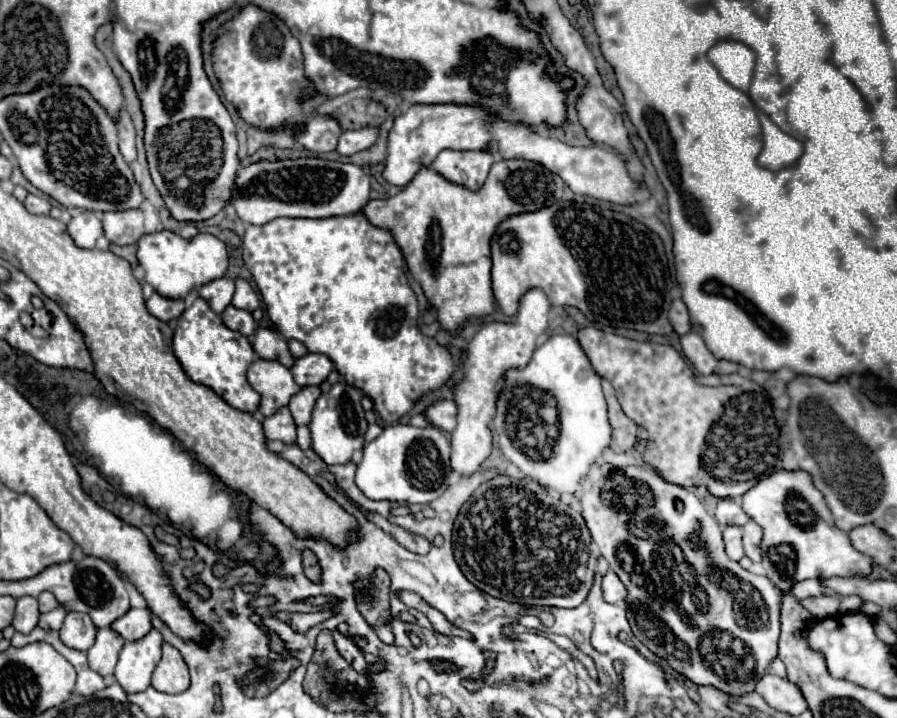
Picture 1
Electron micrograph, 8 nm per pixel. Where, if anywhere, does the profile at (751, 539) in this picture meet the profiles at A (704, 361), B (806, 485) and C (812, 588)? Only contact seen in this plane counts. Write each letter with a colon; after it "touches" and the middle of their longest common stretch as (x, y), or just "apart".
A: apart
B: touches (760, 540)
C: apart

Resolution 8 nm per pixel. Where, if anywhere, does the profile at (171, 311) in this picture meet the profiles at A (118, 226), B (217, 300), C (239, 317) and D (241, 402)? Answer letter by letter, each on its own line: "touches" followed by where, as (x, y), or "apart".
A: apart
B: apart
C: apart
D: touches (181, 313)

